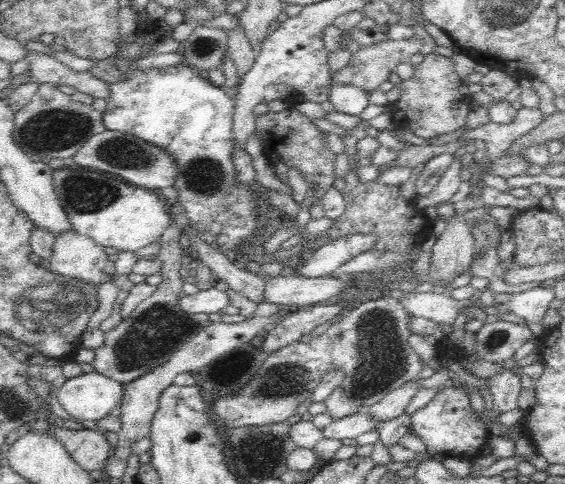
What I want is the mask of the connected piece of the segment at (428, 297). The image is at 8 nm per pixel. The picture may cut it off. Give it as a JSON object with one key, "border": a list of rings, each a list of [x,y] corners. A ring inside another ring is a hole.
{"border":[[[431,290],[427,293],[407,293],[401,305],[414,317],[427,318],[440,326],[448,325],[452,328],[463,307],[470,306],[471,302],[469,299],[457,301],[450,294],[434,293]]]}

